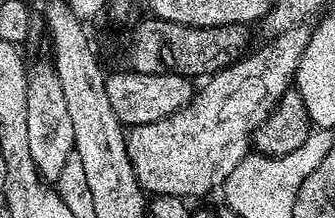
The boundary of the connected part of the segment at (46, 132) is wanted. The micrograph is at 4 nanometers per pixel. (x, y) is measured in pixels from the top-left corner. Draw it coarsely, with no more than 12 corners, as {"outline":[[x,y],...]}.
{"outline":[[49,63],[29,64],[28,149],[47,183],[75,154]]}

